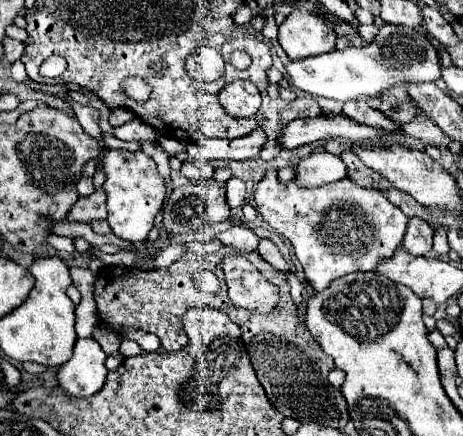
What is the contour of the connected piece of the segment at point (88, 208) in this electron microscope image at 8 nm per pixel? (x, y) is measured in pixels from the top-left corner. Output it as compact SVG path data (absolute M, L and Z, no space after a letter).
M95 191L89 197L81 197L67 215L69 223L91 223L93 219L105 219L105 193Z

